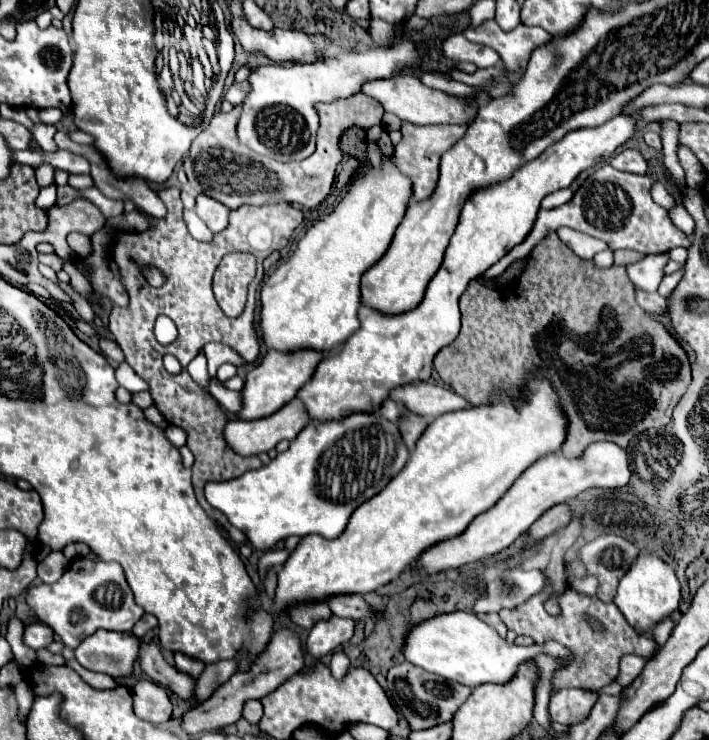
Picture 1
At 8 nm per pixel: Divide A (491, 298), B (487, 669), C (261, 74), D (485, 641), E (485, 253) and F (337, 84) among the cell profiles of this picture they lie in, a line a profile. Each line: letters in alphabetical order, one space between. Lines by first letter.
A
B D
C F
E

